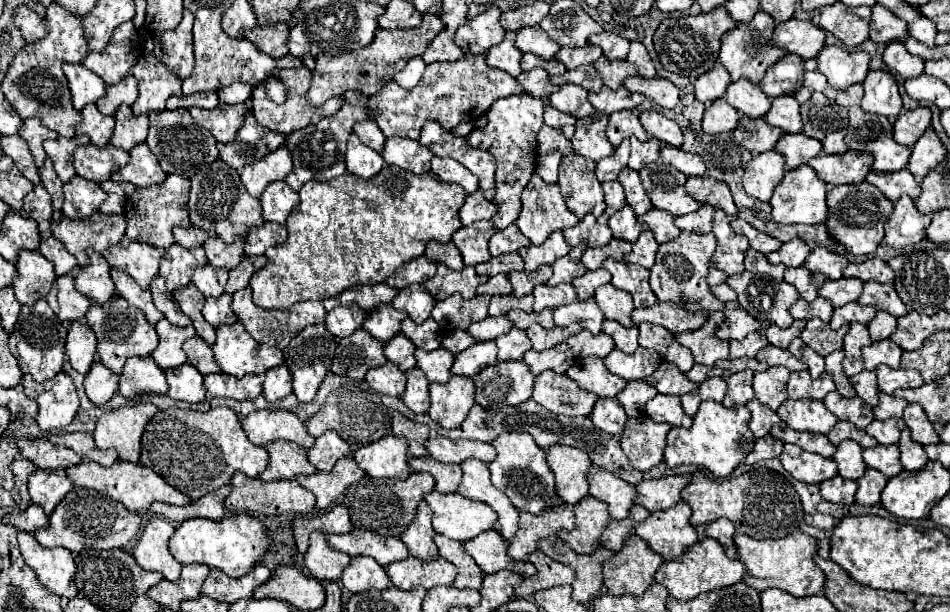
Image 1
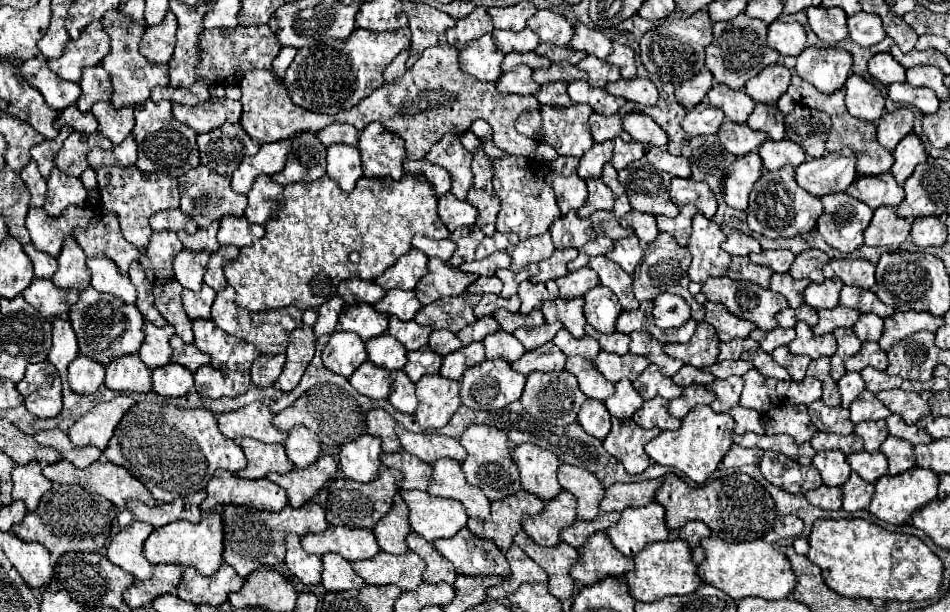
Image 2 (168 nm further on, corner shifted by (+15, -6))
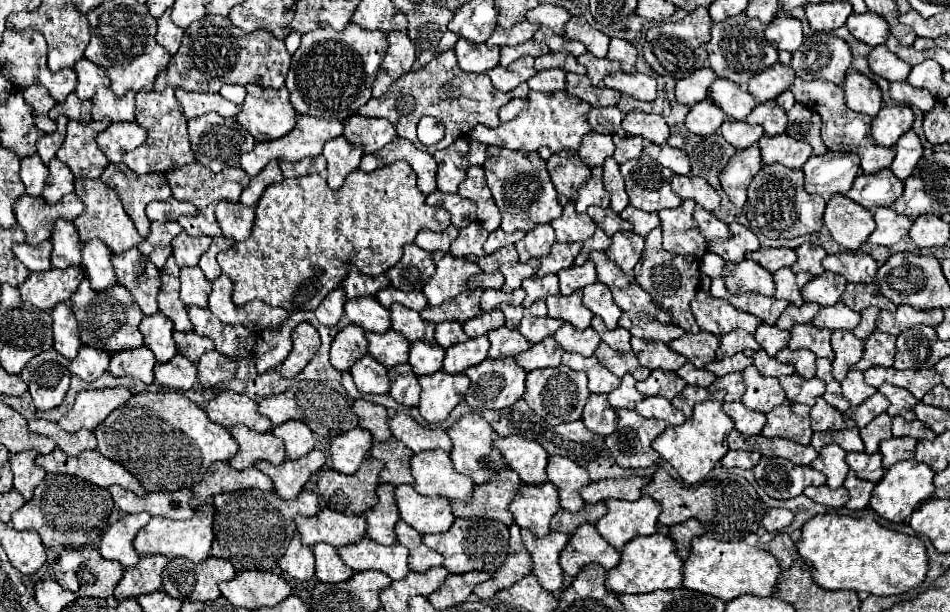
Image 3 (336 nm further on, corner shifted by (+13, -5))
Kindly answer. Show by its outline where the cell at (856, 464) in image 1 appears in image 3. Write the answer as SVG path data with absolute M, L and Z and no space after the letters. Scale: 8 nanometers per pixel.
M839 444L823 446L811 466L827 476L829 488L839 488L849 472L849 466L845 462L845 450Z

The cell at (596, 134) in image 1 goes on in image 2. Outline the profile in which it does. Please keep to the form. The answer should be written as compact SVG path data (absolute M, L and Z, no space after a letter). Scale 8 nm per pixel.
M573 103L569 107L539 107L543 125L539 129L539 141L549 143L559 155L581 157L589 147L593 147L593 137L589 129L589 115L593 109L589 105Z

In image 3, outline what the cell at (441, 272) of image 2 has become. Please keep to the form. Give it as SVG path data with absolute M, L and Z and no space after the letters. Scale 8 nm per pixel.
M433 252L433 262L437 266L433 278L423 286L423 294L431 306L439 306L449 298L467 290L471 276L479 274L479 266L465 258L455 258L445 252Z

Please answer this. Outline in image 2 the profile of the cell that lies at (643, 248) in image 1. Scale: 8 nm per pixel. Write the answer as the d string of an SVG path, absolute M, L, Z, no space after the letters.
M631 235L631 237L625 237L625 239L615 241L615 249L607 257L611 261L619 263L629 275L633 275L635 267L639 265L639 261L643 257L643 247L641 247L637 235Z

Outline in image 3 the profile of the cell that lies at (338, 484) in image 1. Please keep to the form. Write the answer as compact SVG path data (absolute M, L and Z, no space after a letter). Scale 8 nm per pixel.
M313 450L309 454L305 454L299 460L287 460L279 466L273 466L265 460L257 462L257 468L267 474L273 484L275 484L275 492L283 498L283 500L293 500L299 496L299 492L303 490L303 486L307 484L307 480L327 462L327 456L321 450Z

